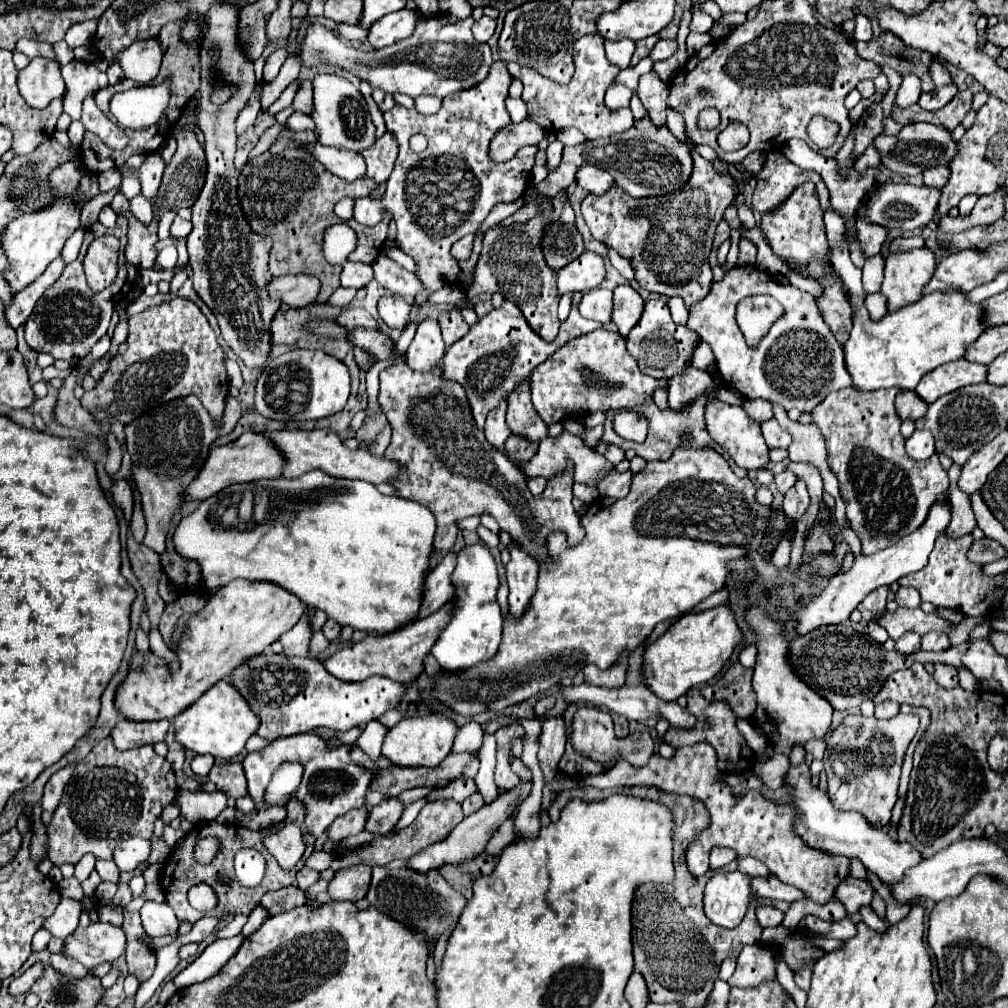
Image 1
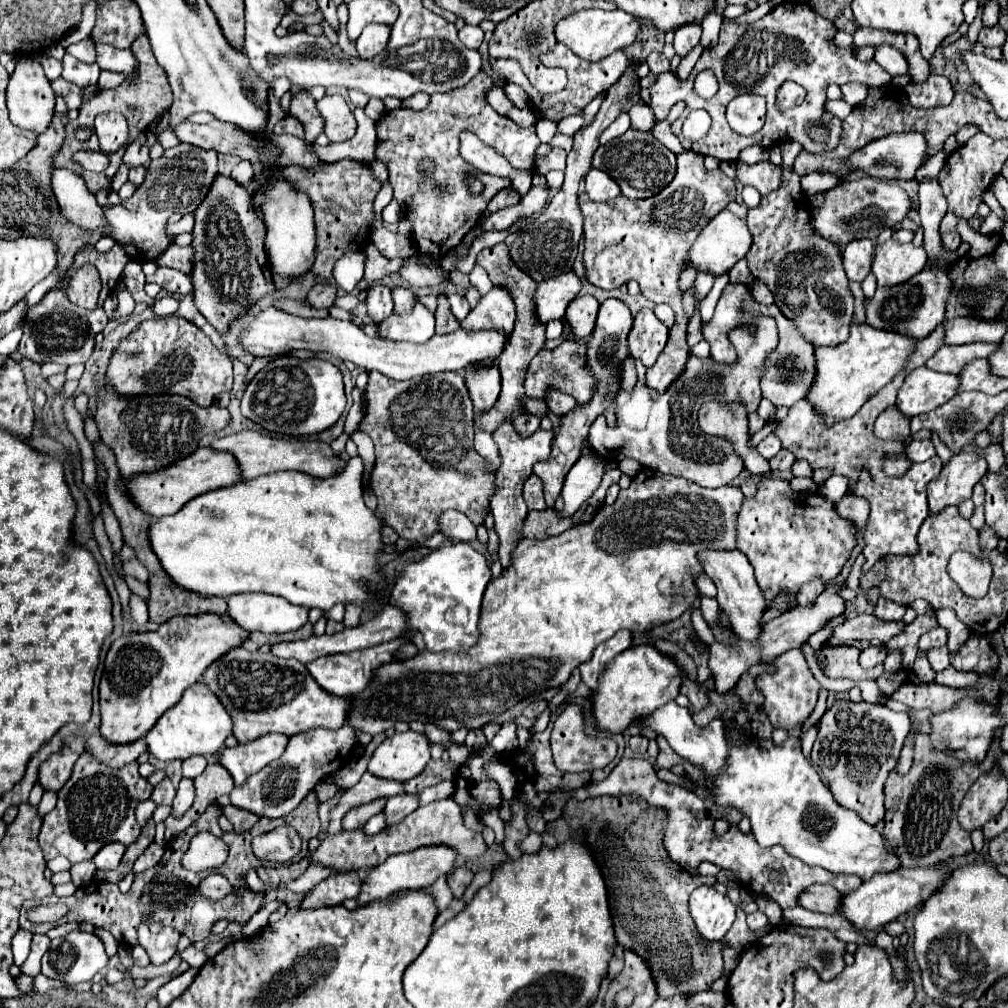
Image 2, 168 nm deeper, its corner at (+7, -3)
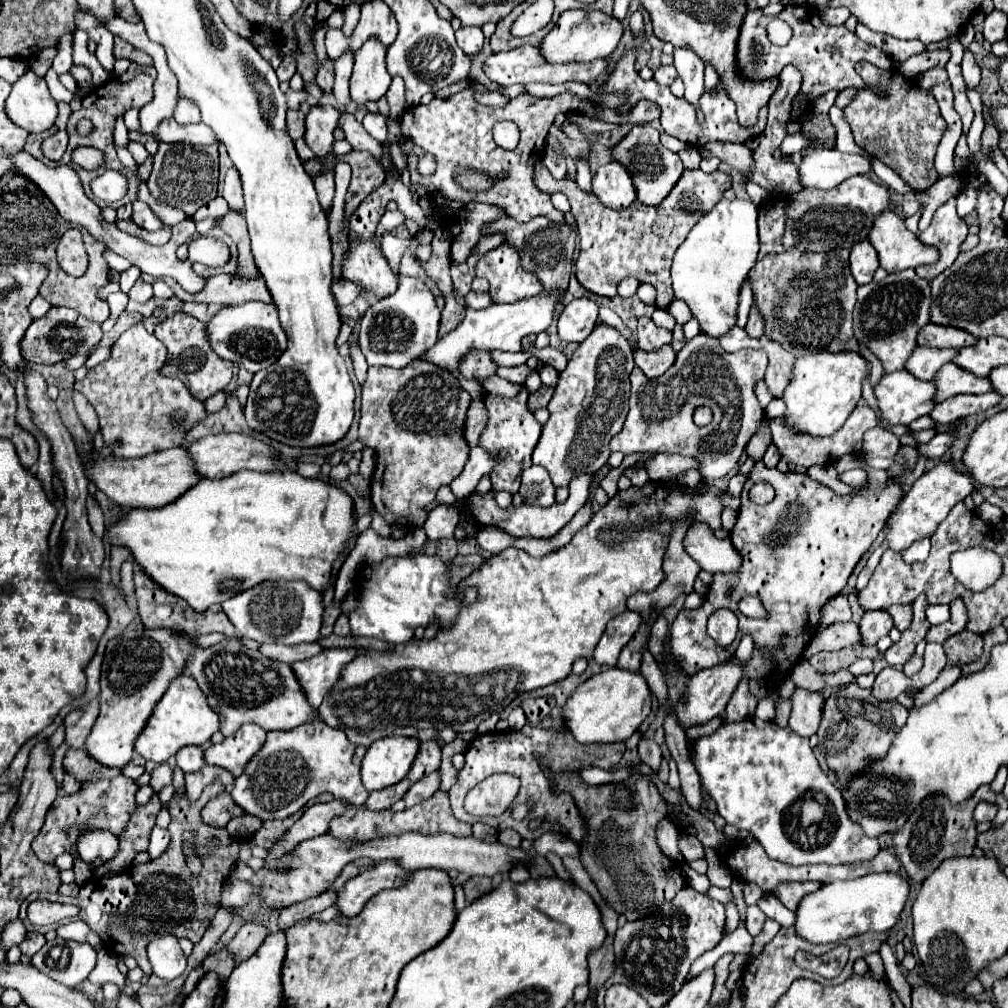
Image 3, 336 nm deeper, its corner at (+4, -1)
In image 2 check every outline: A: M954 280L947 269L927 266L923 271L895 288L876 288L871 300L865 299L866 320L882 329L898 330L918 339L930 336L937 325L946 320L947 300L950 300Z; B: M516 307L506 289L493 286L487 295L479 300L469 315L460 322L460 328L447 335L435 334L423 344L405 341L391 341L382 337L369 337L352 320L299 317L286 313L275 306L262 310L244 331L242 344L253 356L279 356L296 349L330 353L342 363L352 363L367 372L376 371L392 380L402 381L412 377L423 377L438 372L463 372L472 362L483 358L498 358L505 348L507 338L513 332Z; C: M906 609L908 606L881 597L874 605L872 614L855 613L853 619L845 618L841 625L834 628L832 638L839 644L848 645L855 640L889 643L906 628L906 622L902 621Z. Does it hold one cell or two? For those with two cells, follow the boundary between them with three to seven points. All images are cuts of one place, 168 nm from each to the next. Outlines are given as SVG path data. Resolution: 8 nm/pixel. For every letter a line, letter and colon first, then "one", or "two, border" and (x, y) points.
A: one
B: two, border (460, 328), (468, 333), (493, 328), (501, 332), (506, 338)
C: two, border (872, 614), (885, 620), (901, 620)

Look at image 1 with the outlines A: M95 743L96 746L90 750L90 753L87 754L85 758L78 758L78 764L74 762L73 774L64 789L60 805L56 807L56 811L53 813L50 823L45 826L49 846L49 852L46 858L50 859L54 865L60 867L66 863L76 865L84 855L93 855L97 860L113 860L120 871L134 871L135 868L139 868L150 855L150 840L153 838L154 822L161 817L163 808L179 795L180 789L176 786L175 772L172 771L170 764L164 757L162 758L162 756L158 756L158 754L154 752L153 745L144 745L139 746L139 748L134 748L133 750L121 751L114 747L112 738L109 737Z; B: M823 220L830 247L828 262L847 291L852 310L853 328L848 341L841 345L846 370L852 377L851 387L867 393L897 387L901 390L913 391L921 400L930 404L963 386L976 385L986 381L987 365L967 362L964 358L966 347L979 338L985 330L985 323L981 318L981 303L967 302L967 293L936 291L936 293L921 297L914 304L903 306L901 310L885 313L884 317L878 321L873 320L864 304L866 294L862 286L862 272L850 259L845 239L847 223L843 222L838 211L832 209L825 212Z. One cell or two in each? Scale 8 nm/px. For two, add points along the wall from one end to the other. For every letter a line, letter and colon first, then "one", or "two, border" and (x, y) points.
A: two, border (149, 840), (139, 836), (128, 837), (122, 840), (113, 850), (112, 859)
B: two, border (963, 358), (949, 361), (946, 364), (940, 364), (931, 369), (917, 383), (913, 391)

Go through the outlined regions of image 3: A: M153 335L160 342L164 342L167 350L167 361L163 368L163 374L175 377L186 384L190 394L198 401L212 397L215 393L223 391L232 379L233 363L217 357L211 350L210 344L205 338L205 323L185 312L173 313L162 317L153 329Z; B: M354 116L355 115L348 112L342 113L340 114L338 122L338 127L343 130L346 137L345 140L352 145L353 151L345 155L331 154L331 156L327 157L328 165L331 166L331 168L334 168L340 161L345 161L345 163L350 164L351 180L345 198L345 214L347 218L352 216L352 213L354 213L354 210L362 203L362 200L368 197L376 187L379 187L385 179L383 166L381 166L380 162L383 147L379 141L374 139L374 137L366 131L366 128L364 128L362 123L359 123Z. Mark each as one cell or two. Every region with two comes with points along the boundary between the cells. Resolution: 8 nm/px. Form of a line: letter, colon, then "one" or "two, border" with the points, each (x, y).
A: one
B: two, border (353, 150), (368, 151), (379, 161)

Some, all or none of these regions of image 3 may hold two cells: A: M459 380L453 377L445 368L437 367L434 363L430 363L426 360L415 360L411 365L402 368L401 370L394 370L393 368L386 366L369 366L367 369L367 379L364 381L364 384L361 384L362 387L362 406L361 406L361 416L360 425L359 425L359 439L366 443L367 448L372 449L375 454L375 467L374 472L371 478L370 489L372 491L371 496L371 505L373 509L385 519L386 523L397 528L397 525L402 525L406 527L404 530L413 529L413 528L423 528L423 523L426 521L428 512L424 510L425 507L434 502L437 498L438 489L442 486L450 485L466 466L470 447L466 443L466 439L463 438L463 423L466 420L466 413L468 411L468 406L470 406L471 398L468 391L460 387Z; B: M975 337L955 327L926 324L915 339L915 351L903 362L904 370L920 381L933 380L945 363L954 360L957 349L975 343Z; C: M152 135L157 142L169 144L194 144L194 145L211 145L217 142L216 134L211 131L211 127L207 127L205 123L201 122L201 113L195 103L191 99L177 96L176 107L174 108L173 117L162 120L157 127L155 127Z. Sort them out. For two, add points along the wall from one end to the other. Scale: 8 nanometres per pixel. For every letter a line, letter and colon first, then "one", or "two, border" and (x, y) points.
A: one
B: two, border (917, 346), (925, 345), (956, 349)
C: two, border (172, 118), (180, 123), (200, 122)

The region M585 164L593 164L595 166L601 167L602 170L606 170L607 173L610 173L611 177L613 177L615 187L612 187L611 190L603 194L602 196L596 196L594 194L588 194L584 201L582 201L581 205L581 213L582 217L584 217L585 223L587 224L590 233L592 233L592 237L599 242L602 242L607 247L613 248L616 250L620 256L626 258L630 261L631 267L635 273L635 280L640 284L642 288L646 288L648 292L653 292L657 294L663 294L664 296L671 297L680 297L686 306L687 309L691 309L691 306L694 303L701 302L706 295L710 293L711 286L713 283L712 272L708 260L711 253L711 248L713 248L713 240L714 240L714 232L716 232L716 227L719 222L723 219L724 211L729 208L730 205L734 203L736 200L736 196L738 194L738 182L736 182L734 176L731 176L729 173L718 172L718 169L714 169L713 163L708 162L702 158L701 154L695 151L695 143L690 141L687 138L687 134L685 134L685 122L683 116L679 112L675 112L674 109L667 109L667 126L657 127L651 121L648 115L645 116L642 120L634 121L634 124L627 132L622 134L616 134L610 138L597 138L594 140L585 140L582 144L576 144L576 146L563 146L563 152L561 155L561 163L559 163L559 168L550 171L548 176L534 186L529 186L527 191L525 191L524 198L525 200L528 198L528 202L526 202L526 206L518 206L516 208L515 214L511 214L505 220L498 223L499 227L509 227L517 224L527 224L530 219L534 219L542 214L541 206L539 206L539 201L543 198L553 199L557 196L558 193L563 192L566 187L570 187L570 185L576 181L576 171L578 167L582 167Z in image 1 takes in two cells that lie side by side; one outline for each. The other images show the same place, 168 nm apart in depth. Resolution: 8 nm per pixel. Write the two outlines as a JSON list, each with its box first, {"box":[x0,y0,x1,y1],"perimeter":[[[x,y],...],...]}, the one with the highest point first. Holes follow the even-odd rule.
[{"box":[581,109,739,309],"perimeter":[[[667,109],[667,127],[671,134],[686,144],[690,150],[693,170],[688,182],[685,182],[684,186],[676,192],[638,199],[630,197],[624,189],[615,186],[602,196],[588,194],[582,201],[581,213],[595,240],[613,248],[620,256],[630,261],[635,280],[642,288],[669,298],[680,297],[686,308],[691,309],[694,303],[701,302],[710,293],[713,274],[708,265],[708,256],[713,248],[714,232],[723,219],[724,211],[736,200],[739,186],[734,176],[718,172],[718,169],[714,169],[713,163],[704,160],[701,154],[695,151],[695,143],[685,134],[685,122],[681,113],[675,112],[674,109]]]},{"box":[498,115,693,227],"perimeter":[[[648,115],[642,120],[634,121],[627,132],[616,134],[610,138],[585,140],[576,146],[563,146],[559,168],[550,171],[548,176],[534,186],[529,186],[524,198],[528,198],[526,206],[518,206],[515,214],[498,223],[499,227],[527,224],[542,214],[539,201],[543,198],[553,199],[558,193],[576,181],[578,167],[593,164],[606,170],[613,177],[615,186],[624,189],[632,198],[662,196],[680,190],[690,179],[693,170],[692,157],[686,144],[677,140],[667,126],[657,127]]]}]

